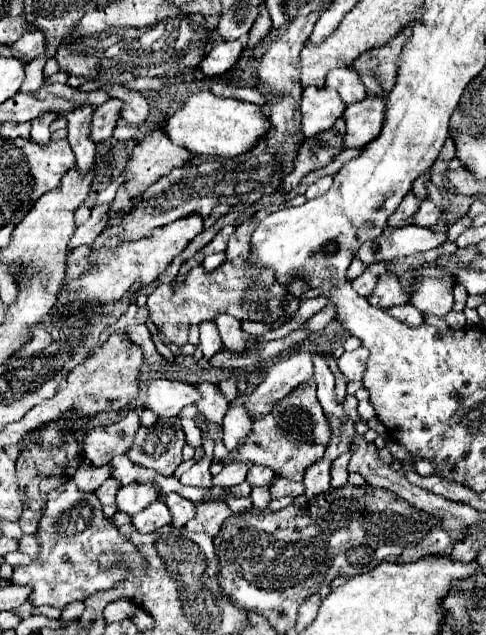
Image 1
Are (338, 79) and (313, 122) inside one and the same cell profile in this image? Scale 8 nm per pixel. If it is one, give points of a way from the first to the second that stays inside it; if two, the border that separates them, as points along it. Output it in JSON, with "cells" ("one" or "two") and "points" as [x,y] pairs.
{"cells":"two","points":[[324,86],[336,90],[336,92],[338,92],[338,94],[340,95],[342,102],[344,102],[344,104],[349,107]]}

